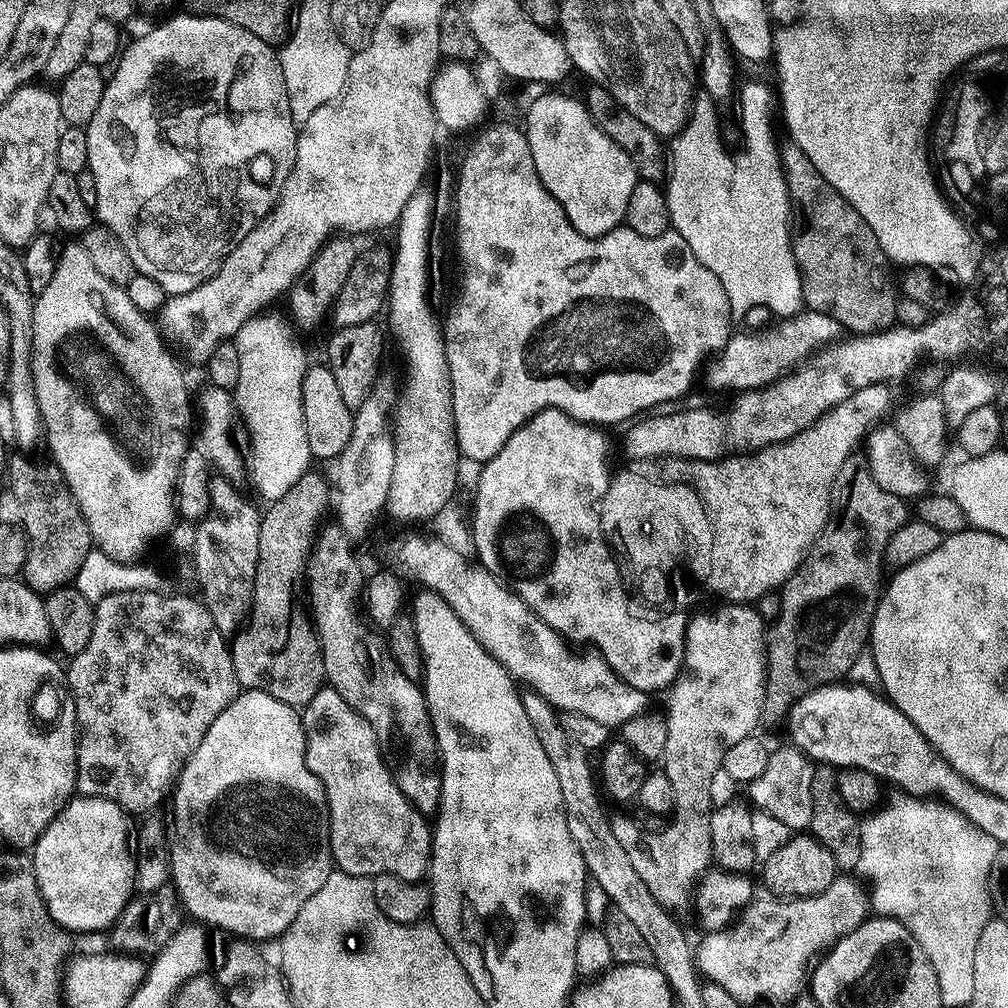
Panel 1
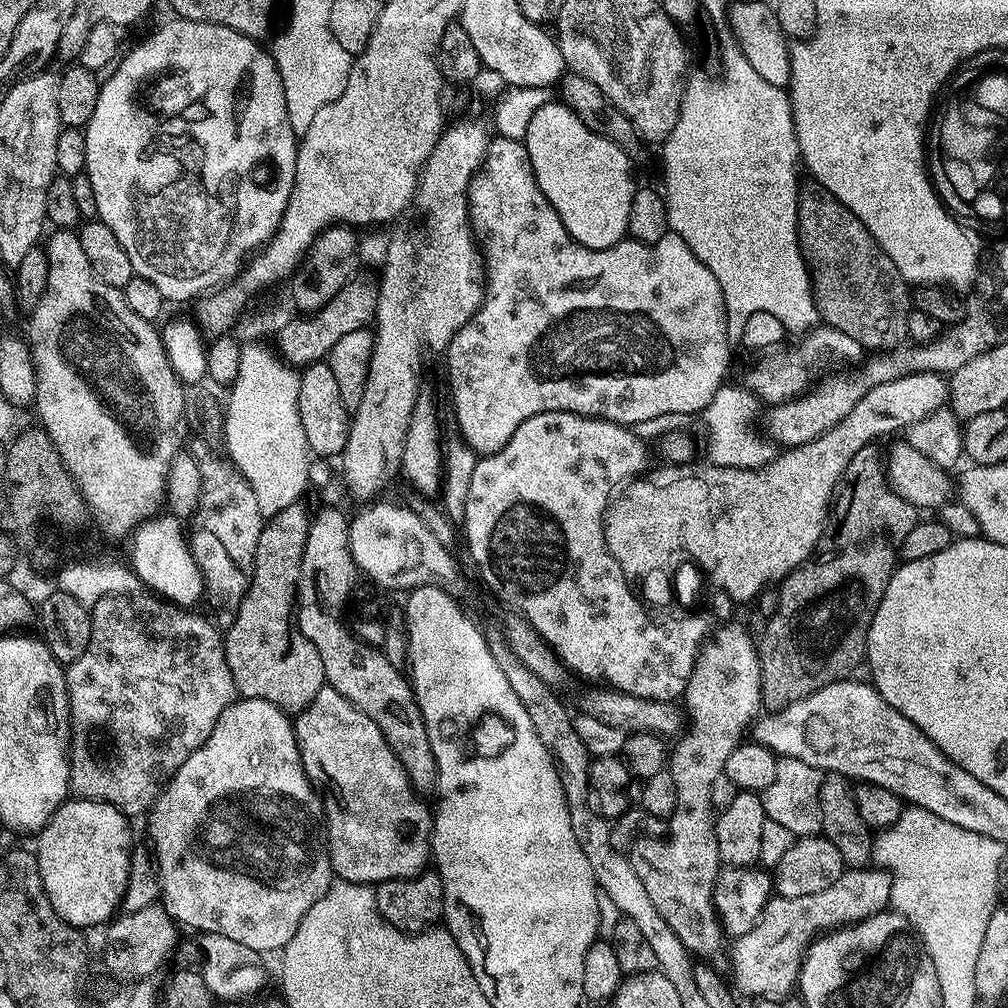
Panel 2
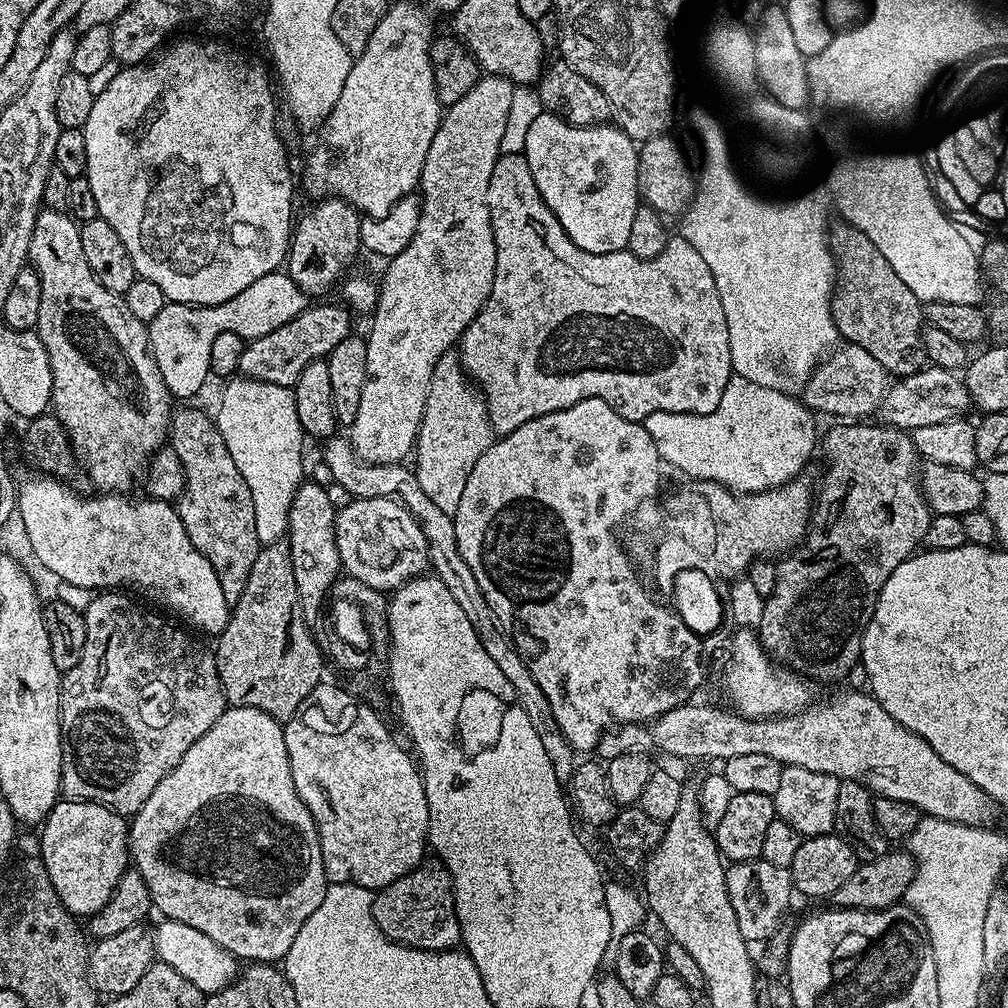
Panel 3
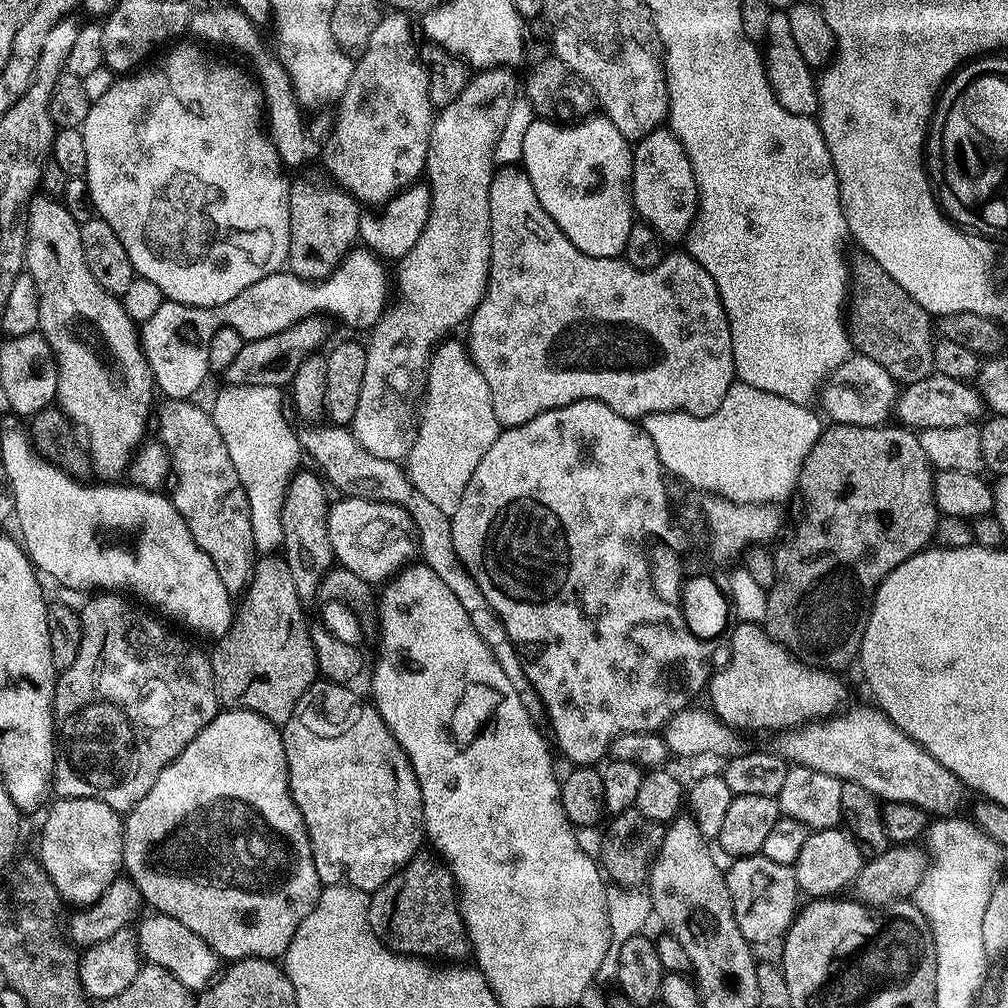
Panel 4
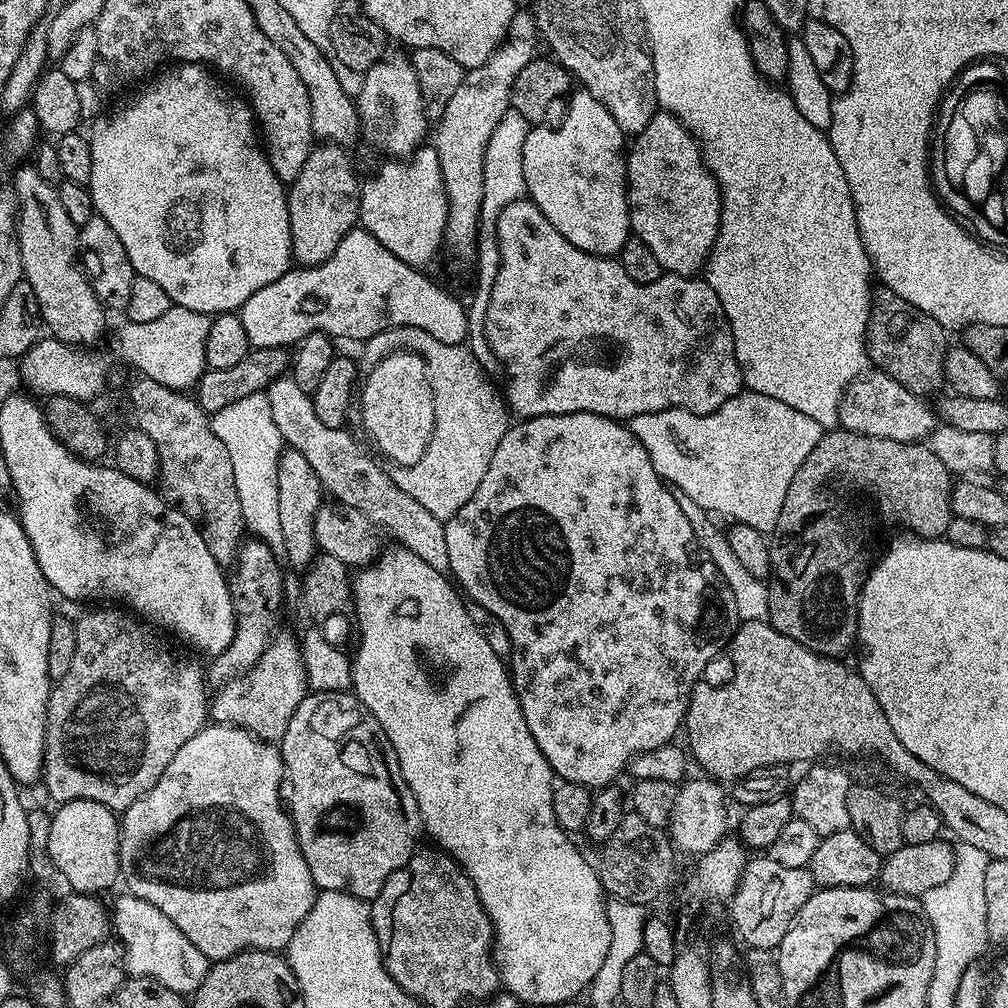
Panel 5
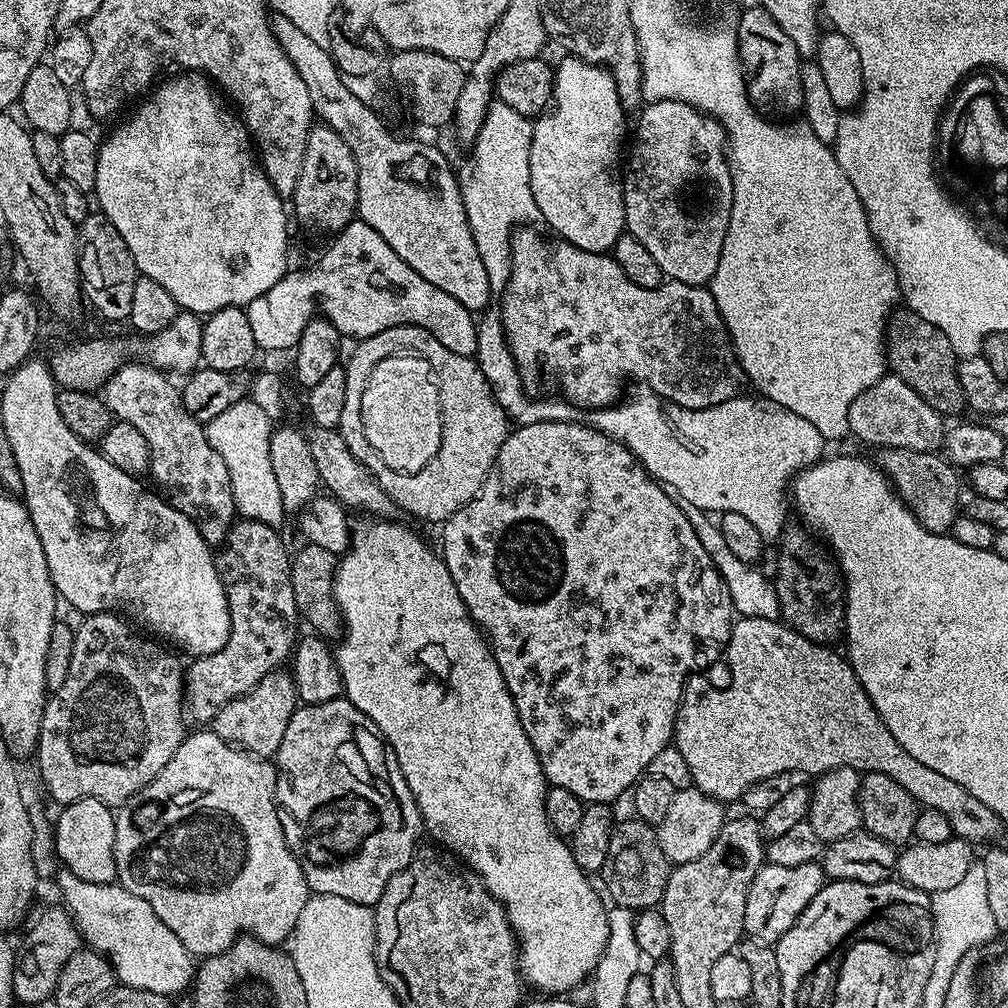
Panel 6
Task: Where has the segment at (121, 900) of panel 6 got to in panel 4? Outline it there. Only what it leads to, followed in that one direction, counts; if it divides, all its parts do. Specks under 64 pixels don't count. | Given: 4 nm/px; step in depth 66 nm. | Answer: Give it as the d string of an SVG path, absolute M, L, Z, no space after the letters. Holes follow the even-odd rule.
M157 912L148 915L150 916L144 920L142 918L137 923L137 926L139 925L138 930L136 929L137 949L141 957L147 963L172 973L178 981L193 992L201 992L209 987L220 966L219 959L212 948L177 919Z

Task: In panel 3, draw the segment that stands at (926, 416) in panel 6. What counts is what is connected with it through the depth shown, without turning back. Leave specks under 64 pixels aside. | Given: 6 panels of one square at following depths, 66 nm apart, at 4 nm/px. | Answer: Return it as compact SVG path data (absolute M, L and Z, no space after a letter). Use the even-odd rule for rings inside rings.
M845 343L822 360L802 393L803 403L813 410L834 414L842 420L860 420L877 413L890 387L890 378L876 358L857 344Z

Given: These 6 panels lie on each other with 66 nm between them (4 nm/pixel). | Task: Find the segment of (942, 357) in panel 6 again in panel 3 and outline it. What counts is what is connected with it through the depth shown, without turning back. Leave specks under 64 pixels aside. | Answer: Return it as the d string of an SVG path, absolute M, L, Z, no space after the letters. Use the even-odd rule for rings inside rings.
M837 223L830 232L832 258L836 261L836 290L832 294L832 317L841 337L849 344L857 344L876 358L888 374L896 378L913 376L924 371L926 357L924 355L924 329L926 321L922 301L894 274L890 262L882 258L878 246L870 242L859 230L850 224Z

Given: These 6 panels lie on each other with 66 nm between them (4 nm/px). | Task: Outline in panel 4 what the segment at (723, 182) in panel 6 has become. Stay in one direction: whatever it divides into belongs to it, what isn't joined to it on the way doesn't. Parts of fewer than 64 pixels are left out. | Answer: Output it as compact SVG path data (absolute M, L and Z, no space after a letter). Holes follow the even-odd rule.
M667 127L655 128L632 148L632 207L635 215L661 241L680 240L688 236L698 213L696 175L682 142Z

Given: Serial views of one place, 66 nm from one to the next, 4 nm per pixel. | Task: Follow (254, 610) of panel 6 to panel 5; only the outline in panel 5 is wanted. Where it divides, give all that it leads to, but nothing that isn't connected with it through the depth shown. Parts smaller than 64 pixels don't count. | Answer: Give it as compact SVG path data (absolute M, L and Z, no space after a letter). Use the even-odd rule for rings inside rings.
M248 538L241 543L228 576L232 613L236 616L236 633L230 646L226 646L226 650L222 650L211 661L212 669L207 669L207 679L213 685L221 686L251 670L254 662L262 658L273 636L277 635L276 623L280 620L280 603L284 600L284 576L280 573L279 563L277 553L266 542Z

